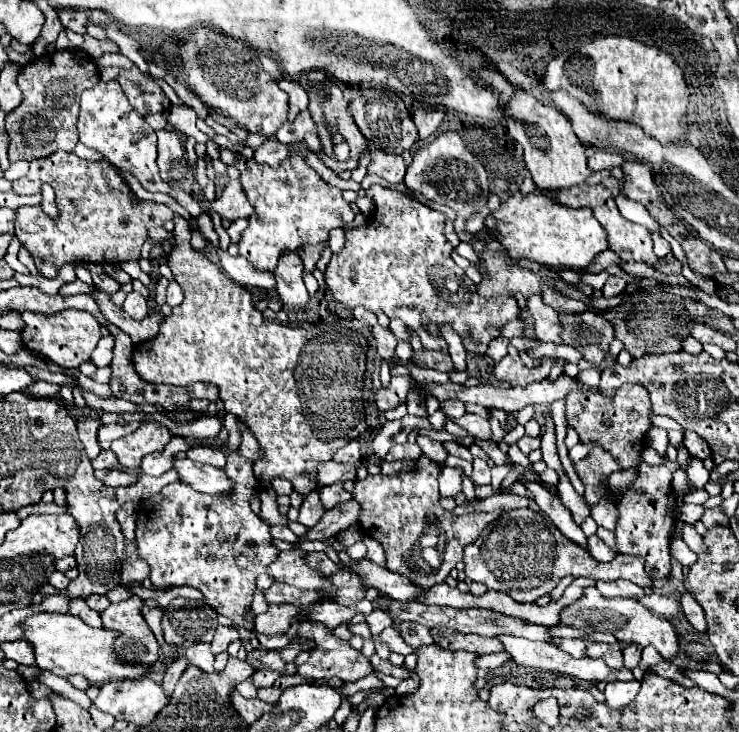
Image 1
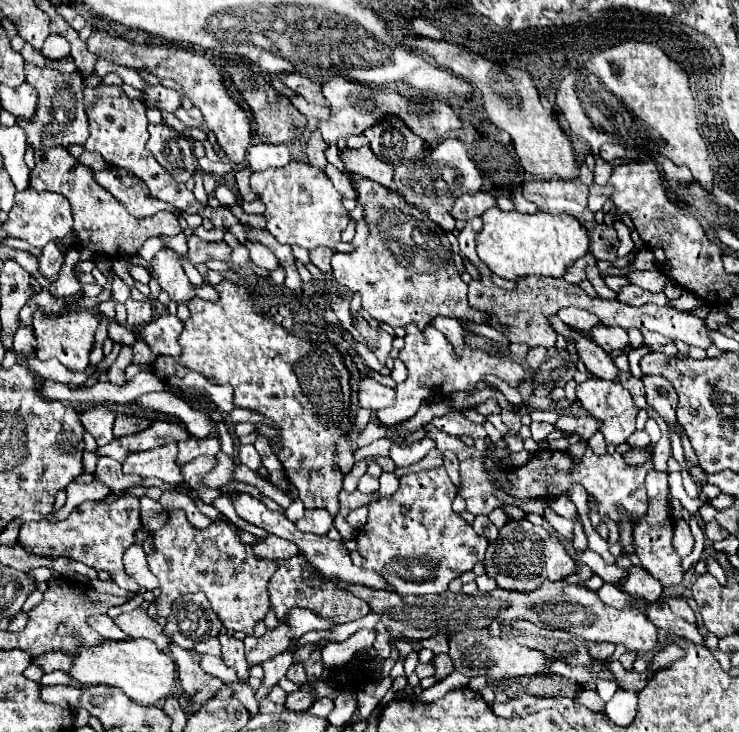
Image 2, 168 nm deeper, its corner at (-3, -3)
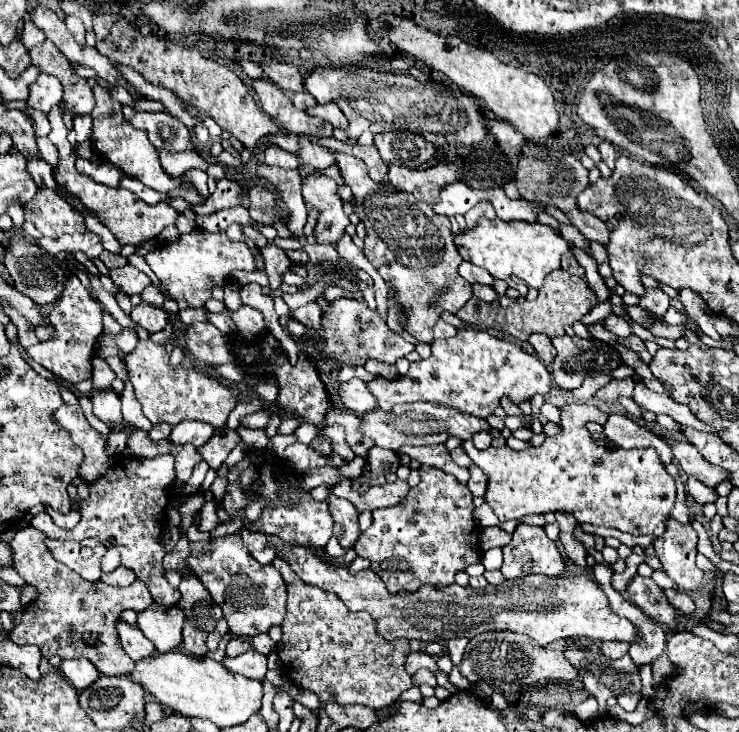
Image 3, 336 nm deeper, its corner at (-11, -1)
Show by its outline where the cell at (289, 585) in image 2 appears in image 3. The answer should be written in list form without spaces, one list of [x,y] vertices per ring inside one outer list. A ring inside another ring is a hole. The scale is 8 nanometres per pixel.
[[[276,558],[272,562],[272,566],[276,566],[276,570],[282,574],[286,588],[288,588],[288,614],[282,622],[282,640],[276,644],[276,654],[282,662],[286,676],[294,684],[298,684],[304,690],[314,692],[320,698],[320,702],[334,700],[336,704],[342,704],[342,706],[344,704],[362,704],[368,708],[384,708],[384,706],[392,704],[394,700],[398,700],[398,696],[404,690],[412,688],[412,678],[404,670],[406,656],[410,654],[408,640],[402,640],[402,638],[394,640],[394,642],[384,640],[376,630],[376,620],[372,620],[368,612],[352,614],[344,606],[344,602],[340,602],[340,598],[336,598],[336,594],[304,584],[292,572],[292,568],[286,562],[282,562],[282,558]]]

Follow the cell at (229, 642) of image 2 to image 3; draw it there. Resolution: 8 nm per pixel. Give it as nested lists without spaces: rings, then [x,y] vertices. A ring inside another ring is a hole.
[[[230,638],[226,644],[226,656],[240,656],[250,648],[250,642],[246,638]]]

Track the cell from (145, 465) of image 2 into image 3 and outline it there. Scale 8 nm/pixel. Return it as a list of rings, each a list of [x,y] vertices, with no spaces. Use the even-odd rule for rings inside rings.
[[[62,404],[52,420],[64,430],[70,432],[76,446],[82,448],[84,460],[90,460],[90,466],[80,466],[80,474],[86,478],[90,488],[90,498],[82,502],[82,520],[74,530],[58,528],[46,512],[40,512],[32,518],[32,526],[44,532],[48,538],[62,540],[84,540],[84,538],[100,538],[104,546],[118,548],[122,556],[122,564],[128,566],[136,578],[140,578],[150,590],[156,604],[176,606],[180,600],[180,590],[172,588],[166,580],[166,570],[162,566],[162,558],[166,550],[160,546],[164,524],[166,524],[166,508],[170,504],[170,486],[176,480],[174,472],[174,456],[156,456],[156,458],[132,458],[132,456],[112,456],[106,450],[106,436],[98,434],[82,414],[80,406]]]

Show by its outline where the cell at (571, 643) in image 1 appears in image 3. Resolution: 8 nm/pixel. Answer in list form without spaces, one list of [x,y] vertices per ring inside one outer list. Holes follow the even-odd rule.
[[[600,642],[600,650],[604,656],[616,660],[616,658],[622,658],[626,652],[628,652],[628,642]]]

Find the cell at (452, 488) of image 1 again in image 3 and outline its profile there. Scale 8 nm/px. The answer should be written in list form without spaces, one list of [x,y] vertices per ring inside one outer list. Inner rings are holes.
[[[566,404],[560,408],[560,434],[550,436],[544,440],[538,448],[528,450],[510,450],[508,446],[502,448],[486,448],[476,450],[472,440],[464,440],[462,448],[472,458],[476,466],[480,466],[488,474],[488,492],[484,496],[486,504],[492,506],[500,522],[506,520],[518,520],[526,514],[548,514],[548,512],[568,512],[576,518],[576,522],[590,522],[596,526],[608,526],[616,528],[620,532],[628,532],[634,536],[652,534],[662,536],[666,530],[666,522],[670,518],[670,510],[674,508],[676,500],[676,484],[672,476],[666,472],[664,464],[660,462],[654,448],[636,448],[636,450],[624,450],[624,448],[608,448],[598,446],[586,424],[588,422],[600,422],[604,424],[608,420],[608,414],[592,404]]]

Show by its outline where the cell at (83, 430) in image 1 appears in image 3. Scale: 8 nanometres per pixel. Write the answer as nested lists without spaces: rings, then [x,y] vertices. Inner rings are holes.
[[[94,390],[92,392],[92,404],[94,404],[94,416],[100,418],[106,424],[112,422],[124,422],[120,412],[120,398],[114,390]]]

